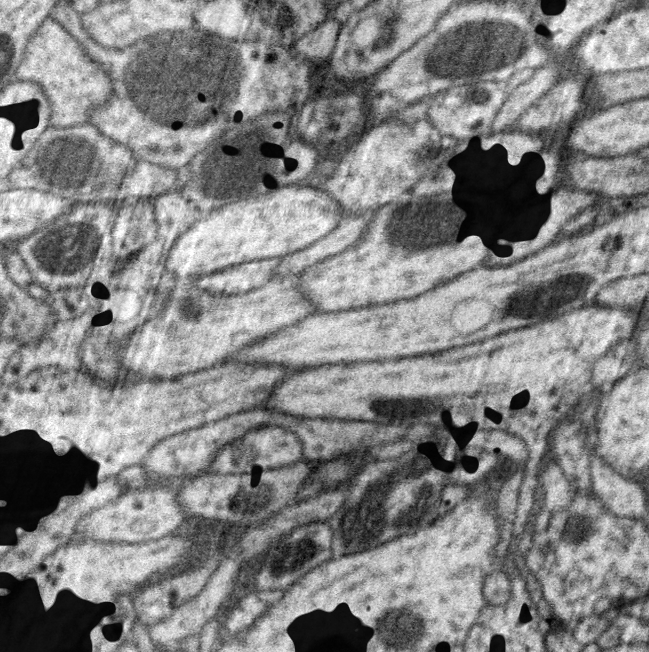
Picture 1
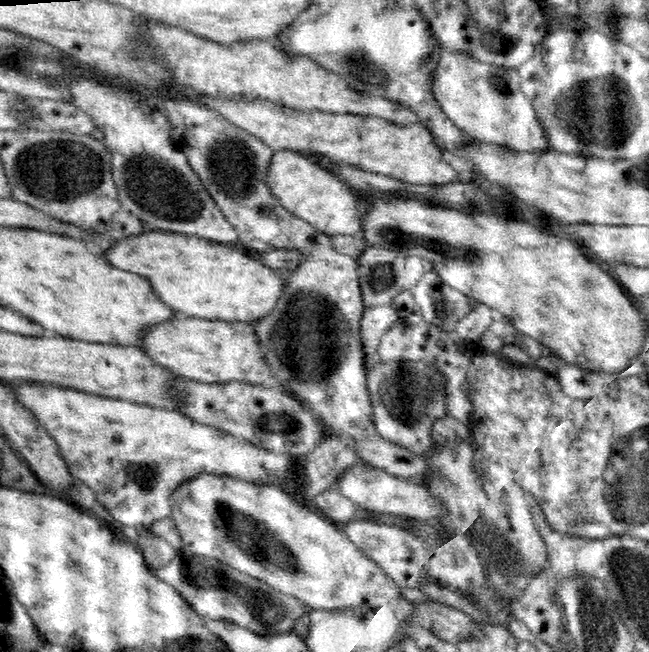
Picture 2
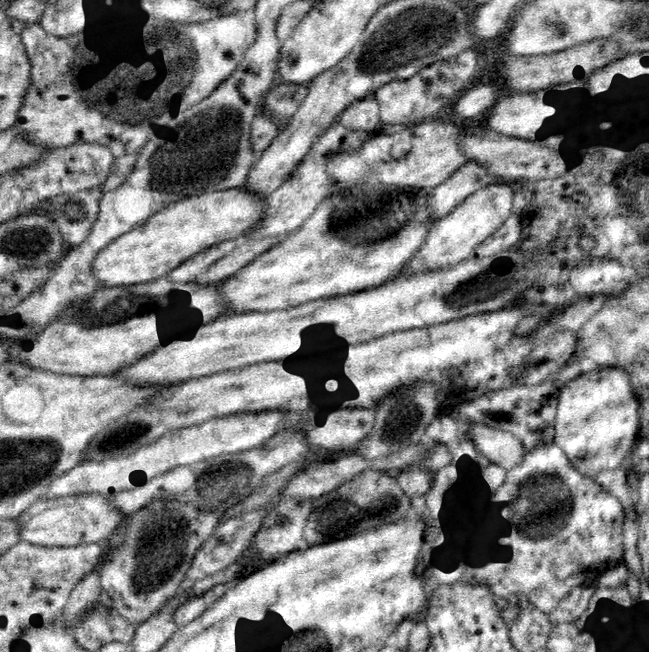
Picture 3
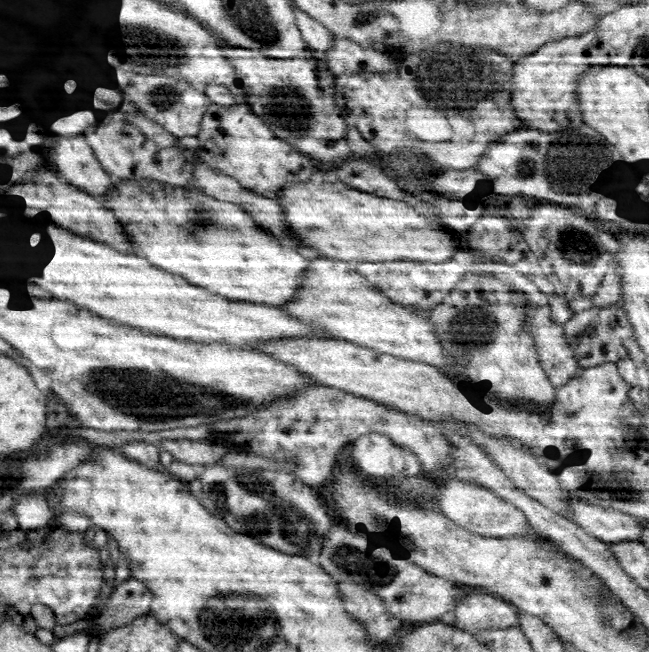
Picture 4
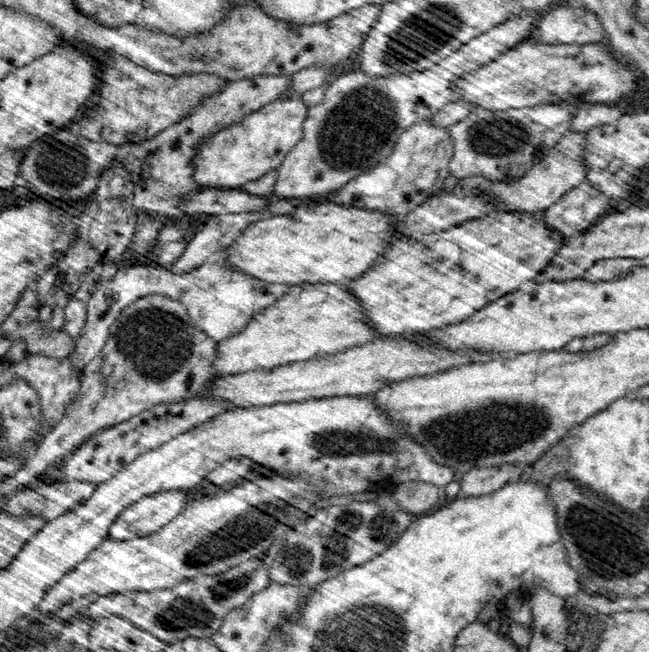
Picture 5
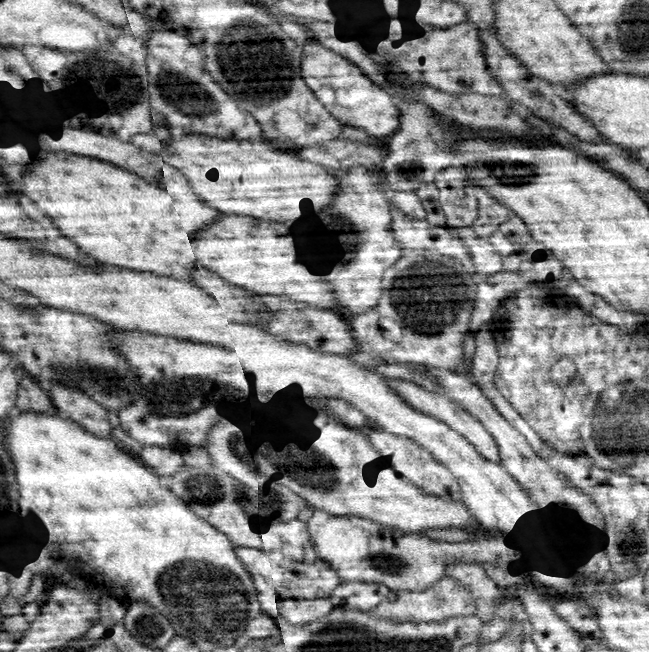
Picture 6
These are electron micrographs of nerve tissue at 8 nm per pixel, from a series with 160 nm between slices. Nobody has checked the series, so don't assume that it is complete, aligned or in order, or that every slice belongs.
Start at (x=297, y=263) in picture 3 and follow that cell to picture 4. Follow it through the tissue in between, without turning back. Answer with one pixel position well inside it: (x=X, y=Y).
(x=215, y=246)

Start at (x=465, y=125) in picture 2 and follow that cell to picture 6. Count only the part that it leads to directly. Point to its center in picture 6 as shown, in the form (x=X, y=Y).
(x=529, y=25)

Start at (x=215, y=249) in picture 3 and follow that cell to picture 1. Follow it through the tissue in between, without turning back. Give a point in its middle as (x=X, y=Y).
(x=238, y=279)

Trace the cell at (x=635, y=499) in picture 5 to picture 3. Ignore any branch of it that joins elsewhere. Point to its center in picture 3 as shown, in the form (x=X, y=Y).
(x=596, y=416)

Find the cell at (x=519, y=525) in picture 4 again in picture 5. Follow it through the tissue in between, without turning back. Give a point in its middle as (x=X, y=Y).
(x=142, y=518)

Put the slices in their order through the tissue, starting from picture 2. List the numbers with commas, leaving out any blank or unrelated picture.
2, 6, 5, 4, 1, 3

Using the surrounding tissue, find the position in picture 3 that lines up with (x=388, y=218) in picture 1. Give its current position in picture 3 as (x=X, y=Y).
(x=349, y=206)

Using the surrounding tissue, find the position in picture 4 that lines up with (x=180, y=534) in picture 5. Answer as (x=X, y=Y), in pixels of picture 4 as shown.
(x=420, y=522)

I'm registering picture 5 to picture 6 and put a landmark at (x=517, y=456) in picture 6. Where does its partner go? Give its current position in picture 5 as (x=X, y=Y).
(x=61, y=497)

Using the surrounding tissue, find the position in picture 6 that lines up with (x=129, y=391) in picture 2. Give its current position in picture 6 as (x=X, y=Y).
(x=145, y=312)

